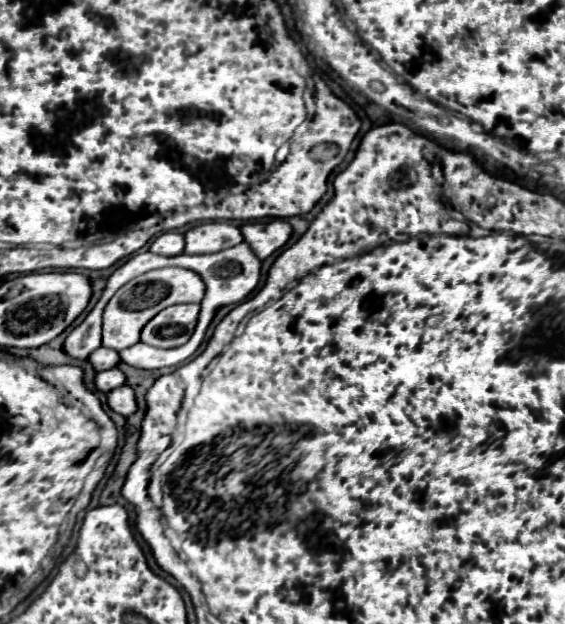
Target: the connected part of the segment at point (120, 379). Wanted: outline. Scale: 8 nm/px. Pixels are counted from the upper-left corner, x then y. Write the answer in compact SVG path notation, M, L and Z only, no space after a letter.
M110 368L110 370L98 372L94 376L94 384L100 392L108 392L108 390L114 390L114 388L124 384L124 374L118 368Z

